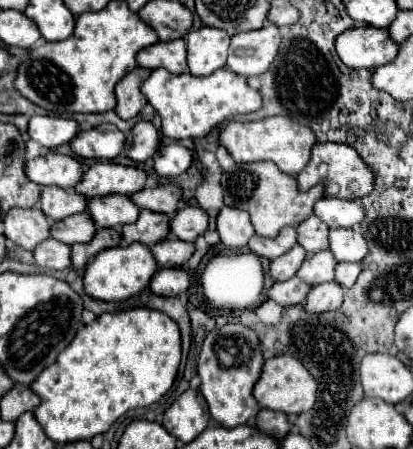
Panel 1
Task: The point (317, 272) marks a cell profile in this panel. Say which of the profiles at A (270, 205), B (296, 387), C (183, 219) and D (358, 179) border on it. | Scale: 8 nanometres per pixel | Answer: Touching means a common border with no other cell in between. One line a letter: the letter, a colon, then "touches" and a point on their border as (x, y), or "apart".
A: apart
B: apart
C: apart
D: apart

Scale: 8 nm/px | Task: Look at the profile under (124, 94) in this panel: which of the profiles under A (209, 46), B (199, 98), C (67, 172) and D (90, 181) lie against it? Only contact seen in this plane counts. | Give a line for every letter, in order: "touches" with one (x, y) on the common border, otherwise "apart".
A: apart
B: touches (141, 87)
C: apart
D: apart

